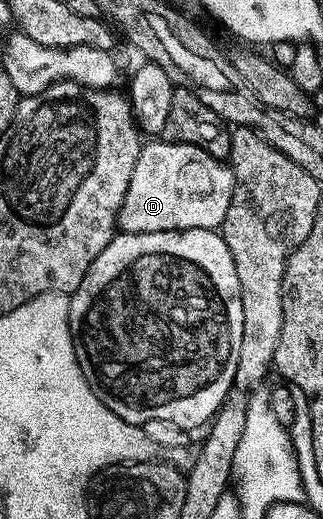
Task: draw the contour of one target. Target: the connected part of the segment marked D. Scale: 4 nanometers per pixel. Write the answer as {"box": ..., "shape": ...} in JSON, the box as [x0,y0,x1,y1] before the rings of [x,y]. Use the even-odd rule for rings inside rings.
{"box":[118,142,234,235],"shape":[[[146,142],[138,148],[136,169],[132,169],[132,181],[118,214],[118,227],[128,235],[221,228],[234,192],[234,170],[229,162],[212,157],[196,145]]]}

